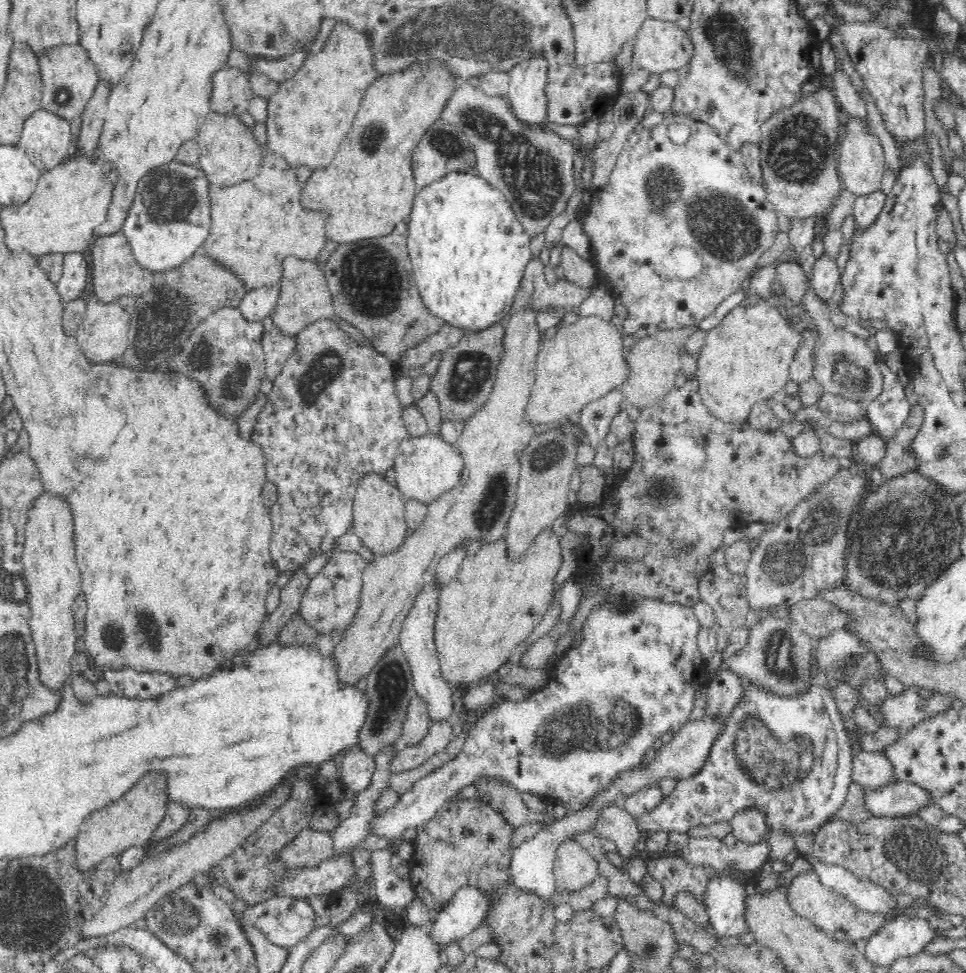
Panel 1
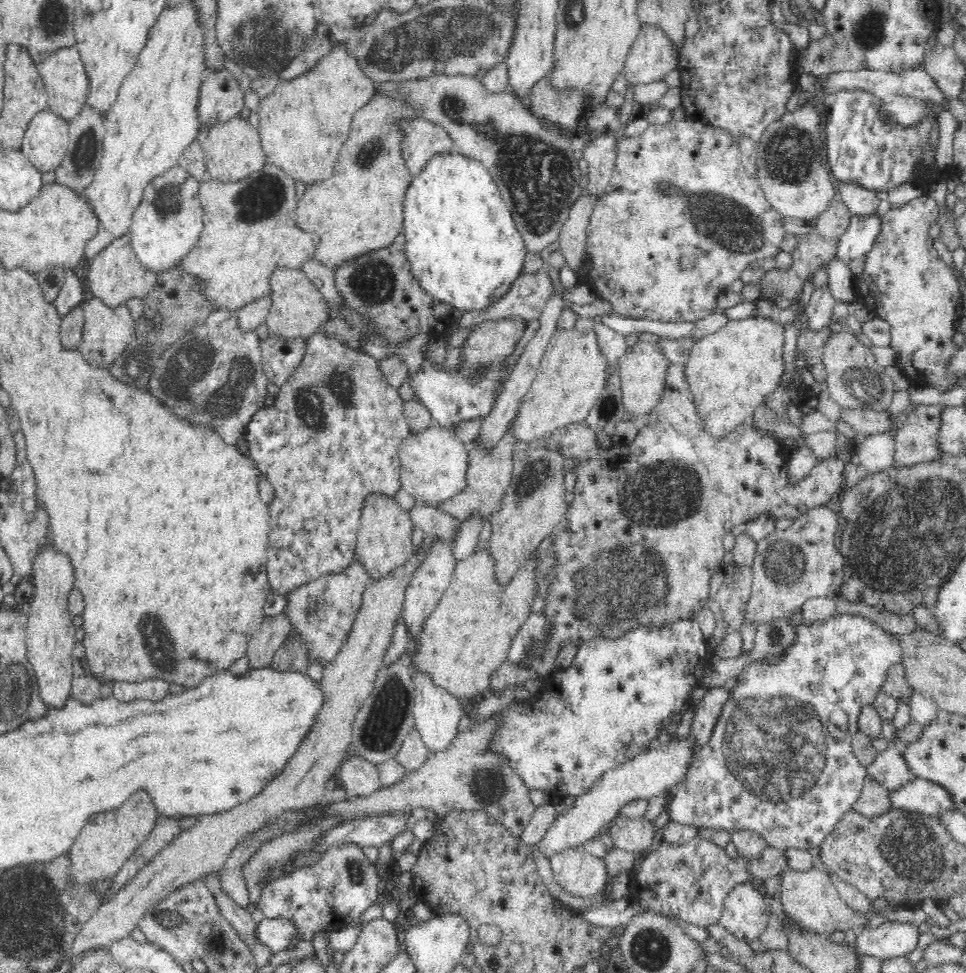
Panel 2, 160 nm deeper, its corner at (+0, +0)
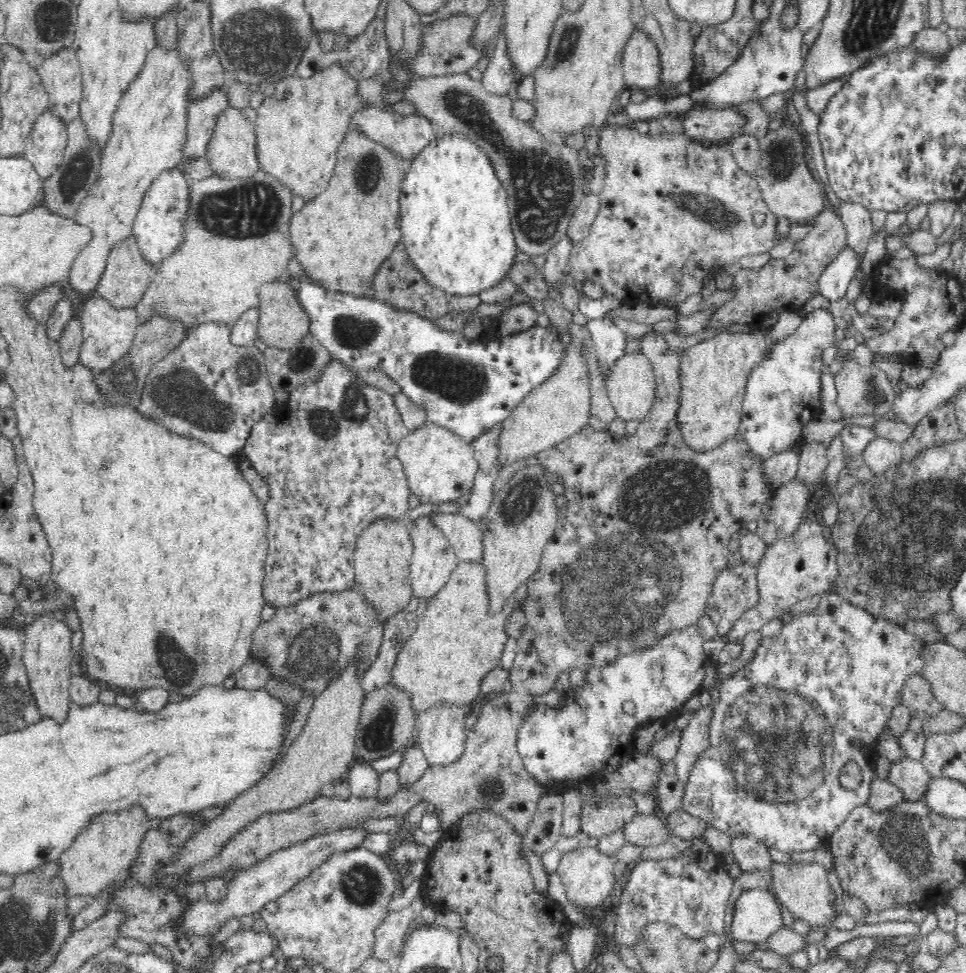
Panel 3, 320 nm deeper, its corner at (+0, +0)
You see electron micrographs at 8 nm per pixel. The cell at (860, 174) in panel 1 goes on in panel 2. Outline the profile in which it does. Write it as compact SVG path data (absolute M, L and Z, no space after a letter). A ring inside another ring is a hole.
M842 179L837 183L840 200L850 207L851 214L865 215L876 211L880 204L878 191L868 189L856 179Z

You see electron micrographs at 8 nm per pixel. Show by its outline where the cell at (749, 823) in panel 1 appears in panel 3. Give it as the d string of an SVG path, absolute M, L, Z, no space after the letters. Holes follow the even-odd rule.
M752 835L733 837L731 850L734 853L734 859L744 872L770 869L772 866L768 848Z

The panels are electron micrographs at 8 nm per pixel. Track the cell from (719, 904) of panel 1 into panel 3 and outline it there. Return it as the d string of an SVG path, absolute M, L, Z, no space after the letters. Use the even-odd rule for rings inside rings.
M771 889L744 890L734 901L730 932L737 944L754 942L760 945L782 926L780 904Z

